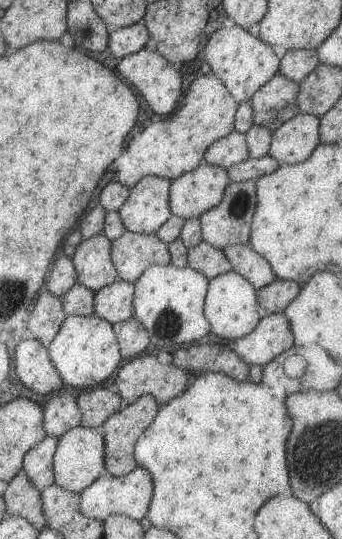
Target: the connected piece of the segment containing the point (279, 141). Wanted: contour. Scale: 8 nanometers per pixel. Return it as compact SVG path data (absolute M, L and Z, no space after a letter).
M296 114L271 132L268 155L273 157L278 165L302 163L319 144L319 117L310 114Z

